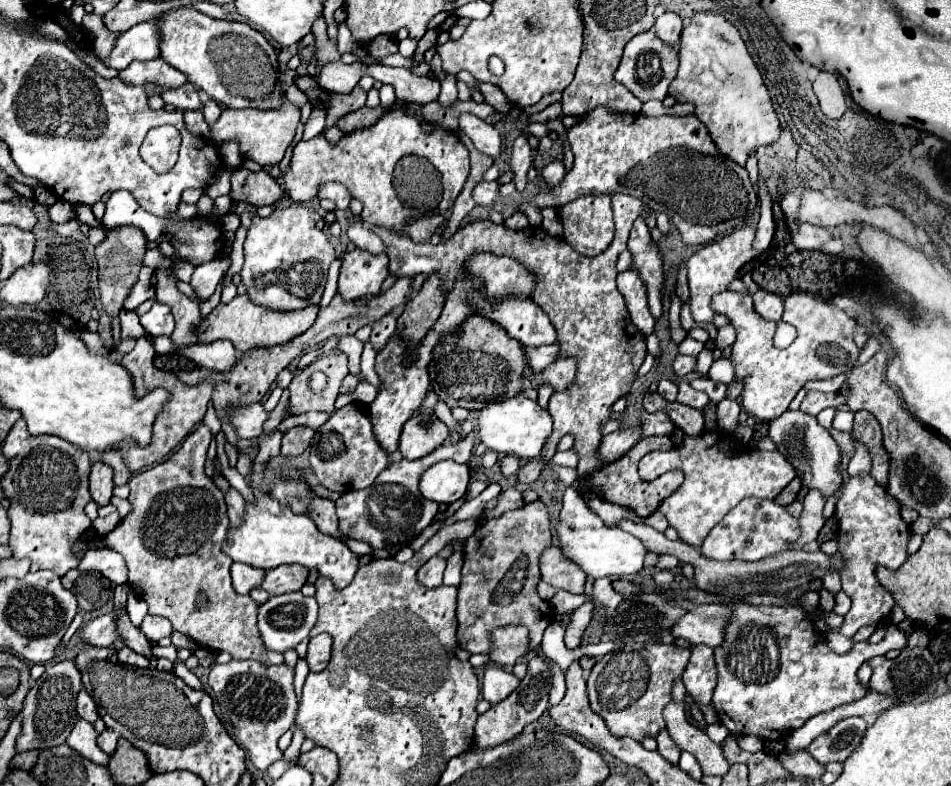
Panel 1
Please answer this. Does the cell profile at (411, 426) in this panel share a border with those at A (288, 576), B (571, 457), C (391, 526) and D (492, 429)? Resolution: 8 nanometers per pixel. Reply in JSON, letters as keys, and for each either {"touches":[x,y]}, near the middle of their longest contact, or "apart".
{"A":"apart","B":"apart","C":{"touches":[423,456]},"D":"apart"}

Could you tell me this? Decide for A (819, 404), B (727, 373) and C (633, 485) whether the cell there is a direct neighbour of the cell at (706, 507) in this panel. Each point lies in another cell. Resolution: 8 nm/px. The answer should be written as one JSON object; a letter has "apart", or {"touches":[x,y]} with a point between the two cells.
{"A":"apart","B":"apart","C":{"touches":[661,474]}}

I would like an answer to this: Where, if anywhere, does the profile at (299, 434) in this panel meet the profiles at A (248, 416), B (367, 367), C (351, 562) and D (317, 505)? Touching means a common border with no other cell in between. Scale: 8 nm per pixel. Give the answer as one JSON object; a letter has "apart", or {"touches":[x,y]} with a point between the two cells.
{"A":"apart","B":"apart","C":{"touches":[280,443]},"D":"apart"}

